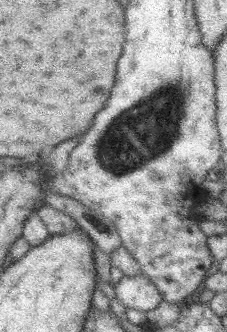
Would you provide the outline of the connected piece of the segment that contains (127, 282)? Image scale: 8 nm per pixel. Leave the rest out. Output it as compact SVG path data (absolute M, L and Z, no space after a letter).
M144 273L136 276L123 274L122 278L113 285L117 300L126 308L148 312L154 310L163 301L158 287Z

